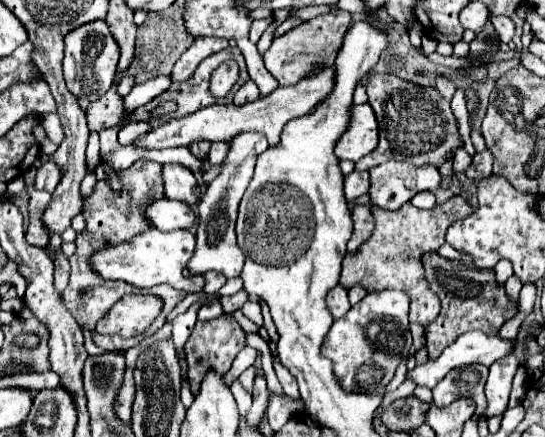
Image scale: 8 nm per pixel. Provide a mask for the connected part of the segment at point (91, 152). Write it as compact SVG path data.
M91 133L89 147L87 147L87 163L89 165L97 165L99 161L95 161L95 159L99 159L99 135Z

